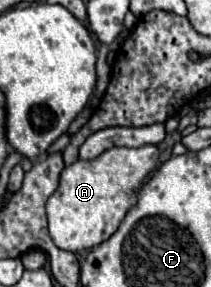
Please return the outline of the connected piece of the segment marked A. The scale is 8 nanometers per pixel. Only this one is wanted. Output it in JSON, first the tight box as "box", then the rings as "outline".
{"box":[46,145,160,251],"outline":[[[142,145],[136,149],[112,147],[96,159],[78,159],[64,167],[60,185],[46,203],[48,233],[58,249],[84,251],[106,241],[122,223],[130,207],[138,199],[138,189],[150,171],[156,167],[160,151],[156,145]]]}

